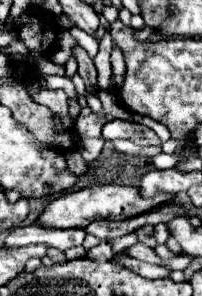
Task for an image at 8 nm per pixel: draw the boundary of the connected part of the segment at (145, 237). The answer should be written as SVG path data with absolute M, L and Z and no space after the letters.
M143 226L139 228L139 242L155 248L157 246L157 240L155 240L155 228L153 226Z

